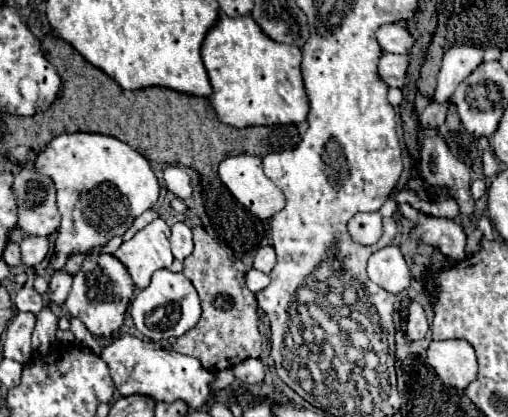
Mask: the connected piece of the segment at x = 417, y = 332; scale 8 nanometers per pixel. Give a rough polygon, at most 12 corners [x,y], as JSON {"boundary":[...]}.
{"boundary":[[411,302],[407,316],[407,336],[425,338],[429,322],[419,302]]}

